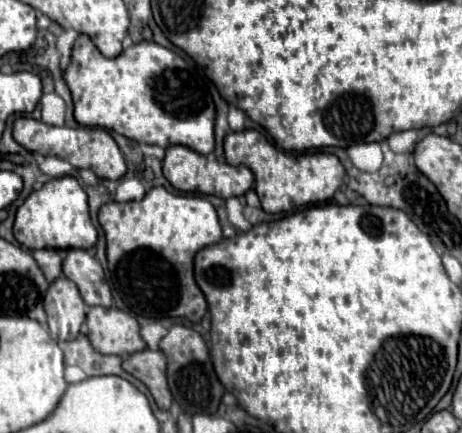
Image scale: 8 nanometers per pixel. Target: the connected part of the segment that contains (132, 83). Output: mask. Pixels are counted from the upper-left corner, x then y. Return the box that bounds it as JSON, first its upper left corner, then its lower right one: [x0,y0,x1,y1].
[64,35,216,155]

